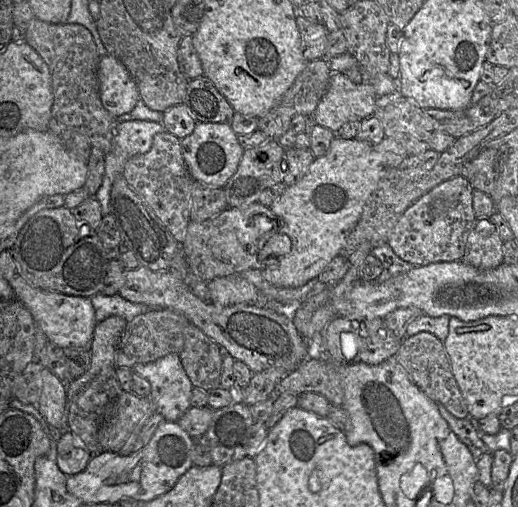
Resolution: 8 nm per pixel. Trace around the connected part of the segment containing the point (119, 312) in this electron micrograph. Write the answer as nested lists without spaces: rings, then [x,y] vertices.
[[[98,293],[91,297],[91,303],[95,310],[97,322],[101,322],[110,316],[120,316],[129,322],[136,316],[147,313],[152,309],[145,304],[130,302],[119,294],[106,296]]]

